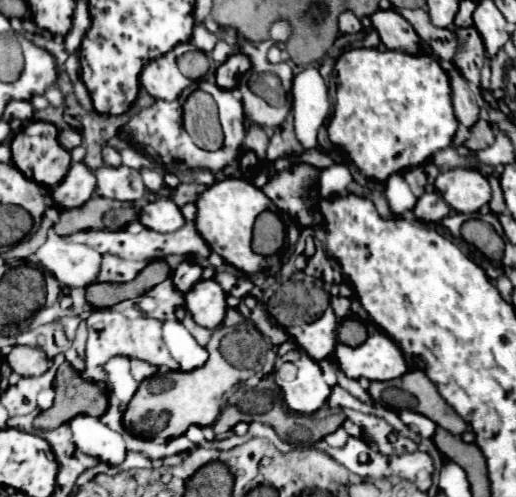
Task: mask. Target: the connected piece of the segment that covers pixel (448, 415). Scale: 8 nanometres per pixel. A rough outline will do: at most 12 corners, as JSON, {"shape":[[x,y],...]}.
{"shape":[[425,372],[385,382],[385,388],[417,392],[415,412],[451,434],[467,424],[441,400]]}

